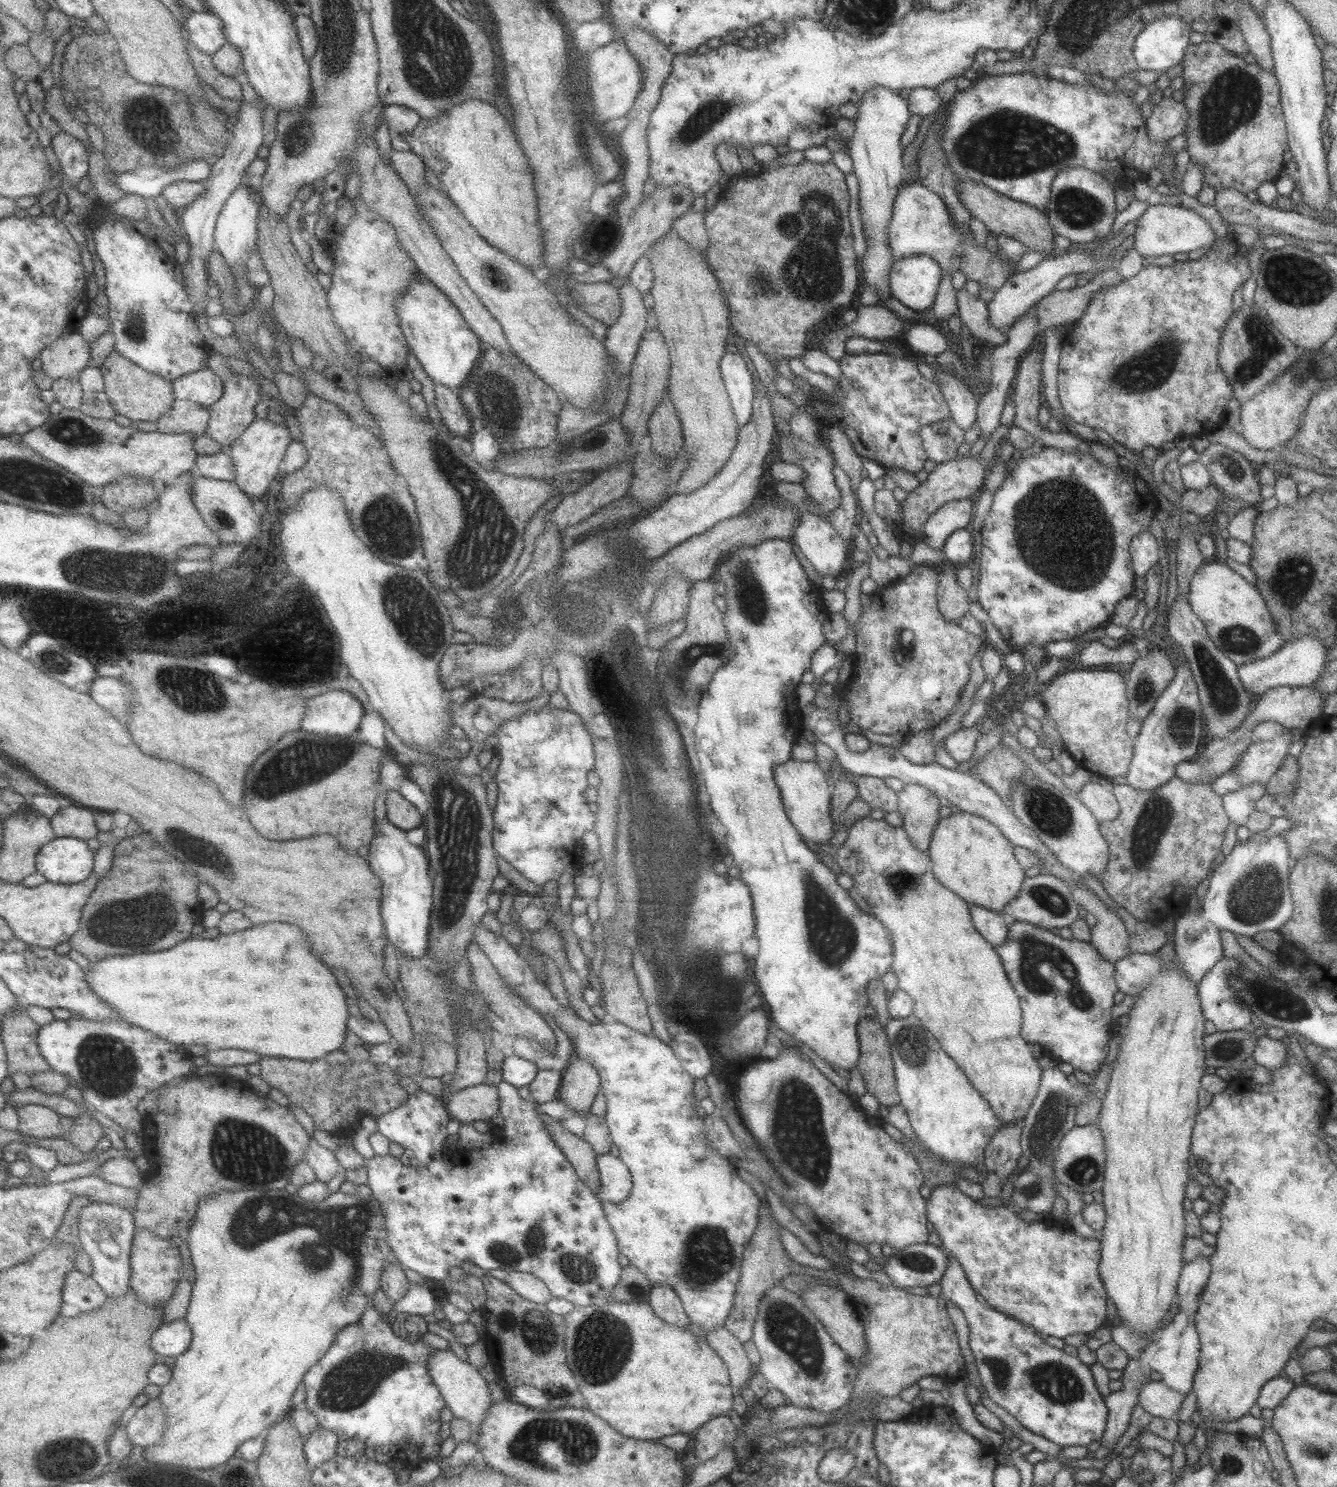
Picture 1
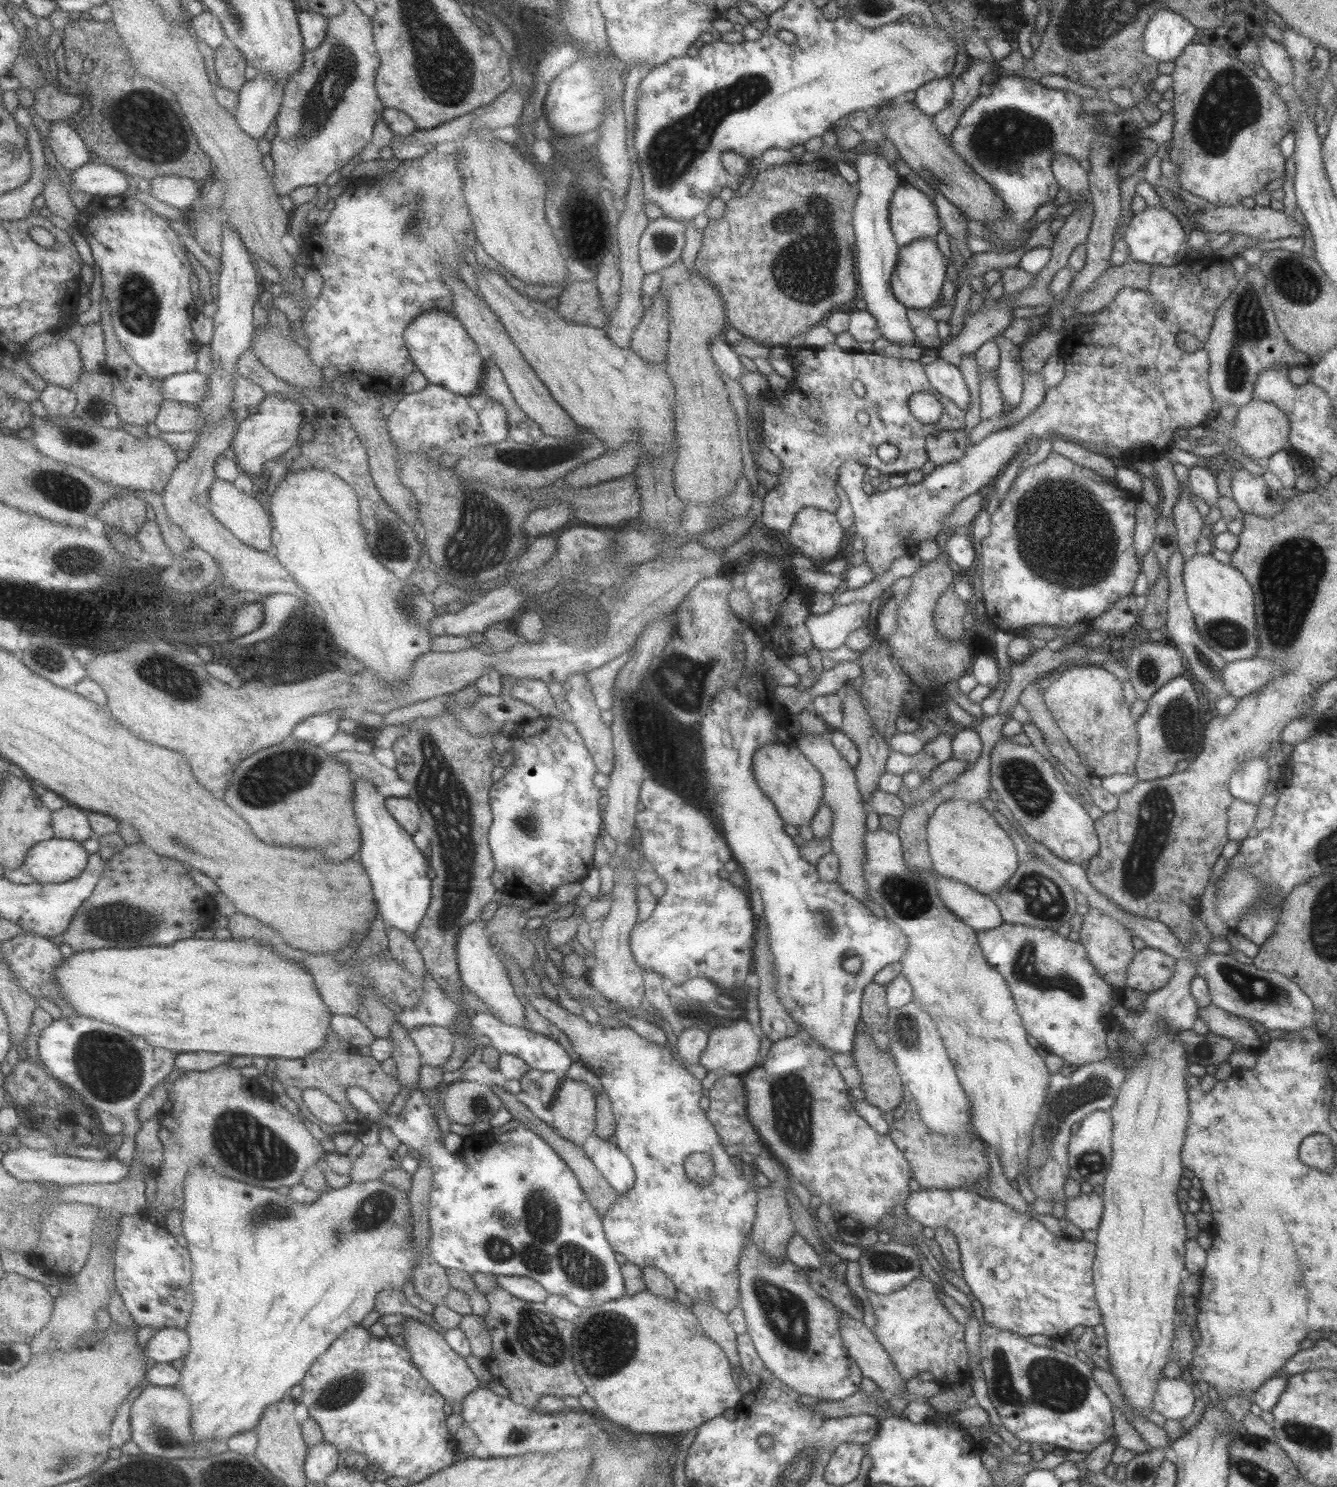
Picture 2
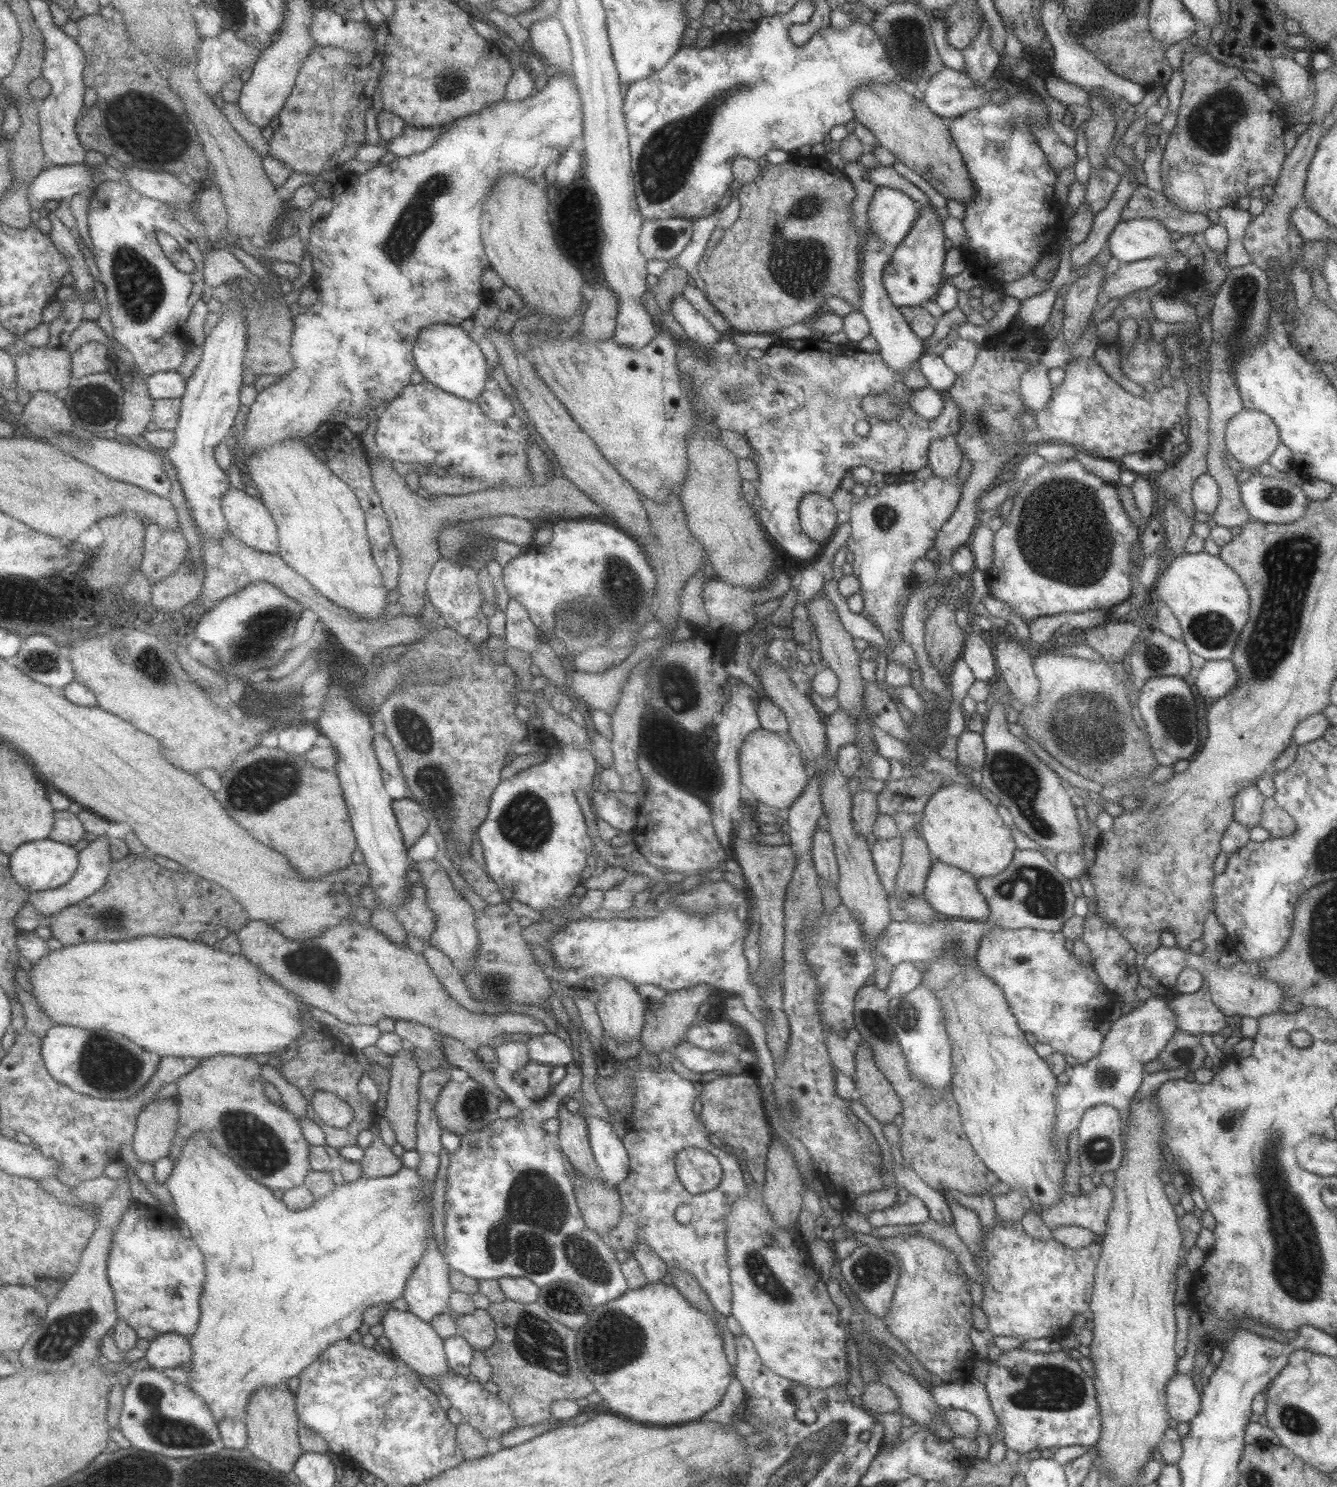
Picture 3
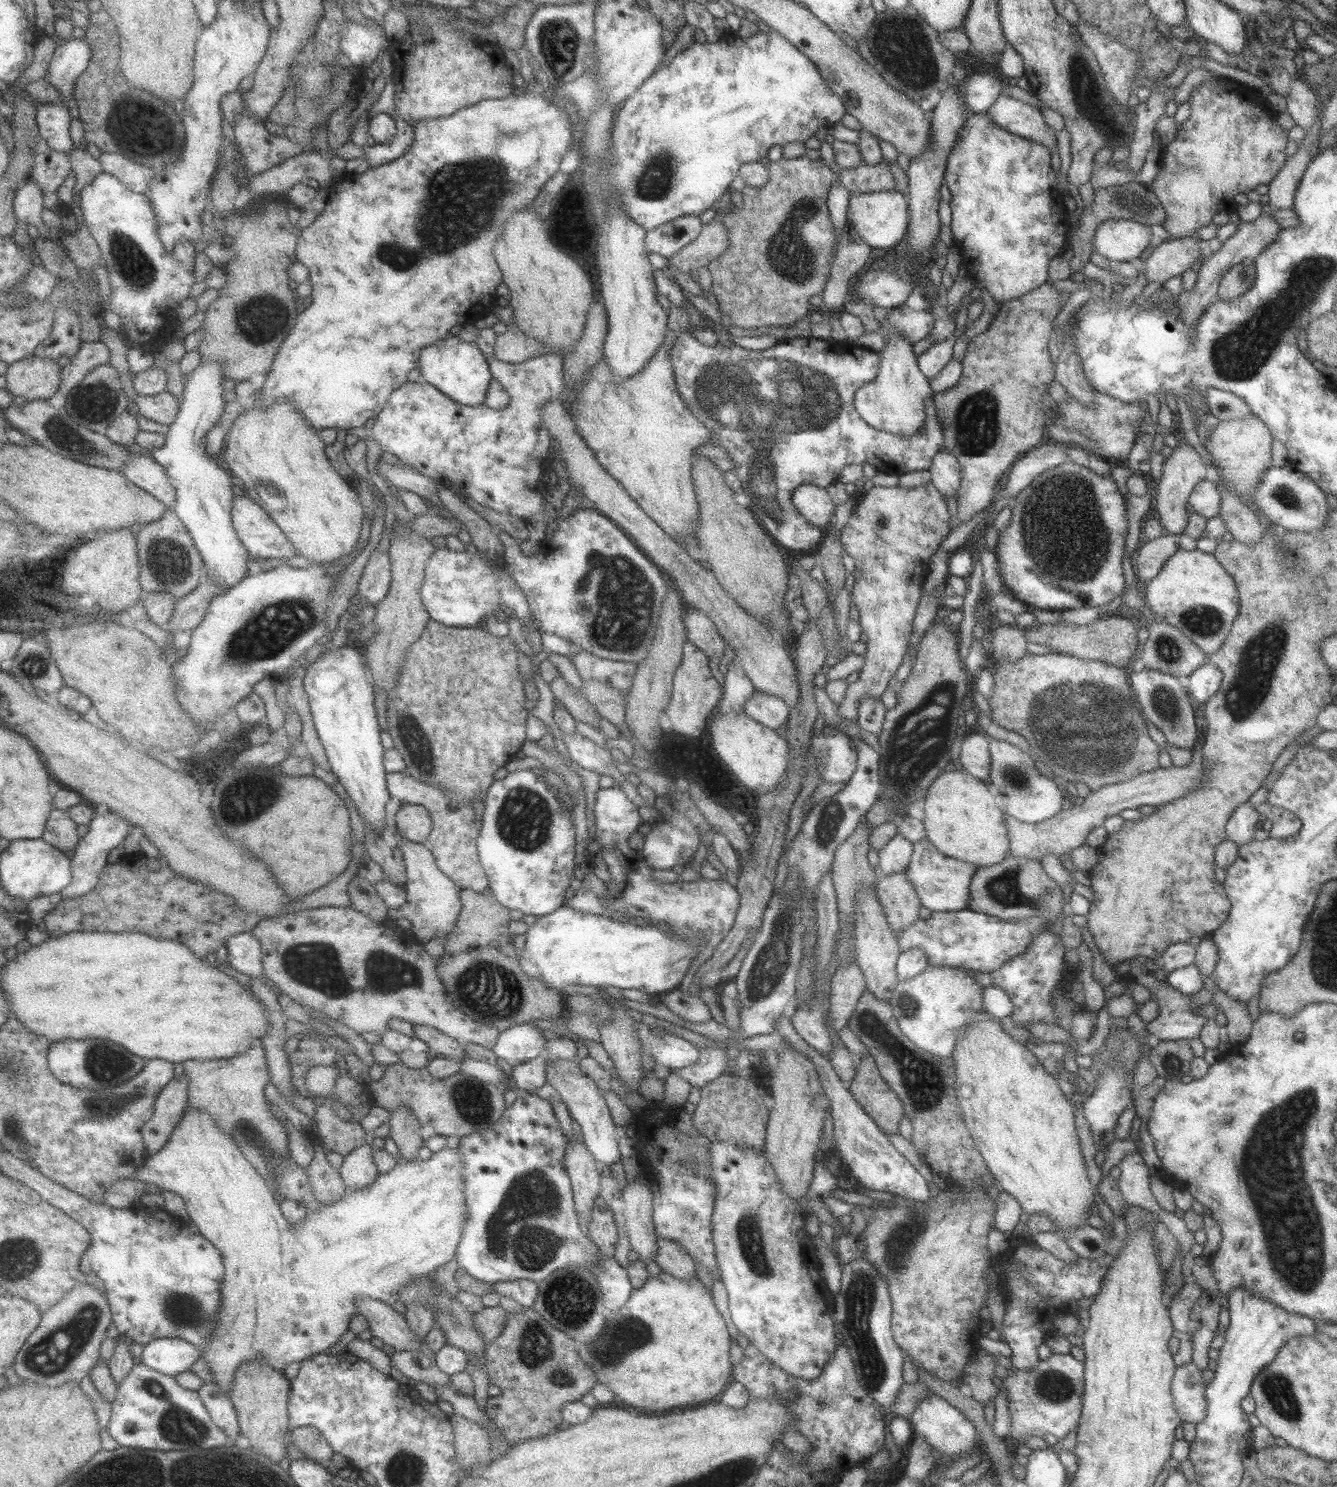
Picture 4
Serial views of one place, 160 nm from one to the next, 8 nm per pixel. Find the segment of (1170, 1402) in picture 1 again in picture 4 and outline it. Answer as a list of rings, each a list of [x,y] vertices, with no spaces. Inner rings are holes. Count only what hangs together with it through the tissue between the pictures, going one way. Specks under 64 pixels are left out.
[[[1192,1362],[1176,1367],[1170,1385],[1170,1392],[1173,1397],[1175,1412],[1181,1417],[1182,1421],[1196,1424],[1204,1419],[1206,1415],[1205,1386],[1201,1379],[1201,1369]]]

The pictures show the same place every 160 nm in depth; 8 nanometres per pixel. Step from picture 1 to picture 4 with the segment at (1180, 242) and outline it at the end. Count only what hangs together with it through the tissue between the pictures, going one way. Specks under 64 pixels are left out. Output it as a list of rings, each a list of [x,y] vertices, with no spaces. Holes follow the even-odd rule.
[[[1107,218],[1095,228],[1094,254],[1107,261],[1134,263],[1151,237],[1154,237],[1153,227],[1146,228],[1131,220]]]

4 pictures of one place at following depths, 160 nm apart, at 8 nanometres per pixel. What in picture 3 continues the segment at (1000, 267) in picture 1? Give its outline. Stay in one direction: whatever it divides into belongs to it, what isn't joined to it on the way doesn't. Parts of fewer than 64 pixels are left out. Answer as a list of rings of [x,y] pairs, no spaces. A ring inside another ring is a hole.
[[[879,186],[867,208],[867,225],[873,237],[892,251],[919,218],[921,206],[899,190]]]

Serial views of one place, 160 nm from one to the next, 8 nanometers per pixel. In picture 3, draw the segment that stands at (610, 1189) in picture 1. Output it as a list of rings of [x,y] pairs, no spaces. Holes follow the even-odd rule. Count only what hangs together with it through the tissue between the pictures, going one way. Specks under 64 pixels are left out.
[[[589,1116],[589,1118],[585,1118],[585,1123],[587,1123],[589,1147],[600,1175],[607,1178],[609,1185],[617,1186],[626,1179],[630,1172],[629,1157],[627,1157],[621,1140],[617,1138],[611,1123],[607,1122],[606,1119]]]

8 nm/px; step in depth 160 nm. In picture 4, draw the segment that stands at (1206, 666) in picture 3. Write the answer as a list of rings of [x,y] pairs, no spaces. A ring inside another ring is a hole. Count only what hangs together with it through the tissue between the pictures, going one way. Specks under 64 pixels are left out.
[[[1204,663],[1199,668],[1195,668],[1191,675],[1184,679],[1185,688],[1189,698],[1195,702],[1207,703],[1219,689],[1221,685],[1221,672],[1215,666]]]

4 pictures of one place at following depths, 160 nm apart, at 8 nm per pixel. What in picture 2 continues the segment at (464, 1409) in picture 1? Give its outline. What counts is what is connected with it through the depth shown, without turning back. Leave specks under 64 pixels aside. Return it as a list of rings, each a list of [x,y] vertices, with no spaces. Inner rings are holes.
[[[412,1317],[404,1323],[404,1332],[402,1336],[406,1341],[406,1347],[413,1356],[414,1363],[417,1368],[424,1374],[428,1382],[441,1394],[450,1404],[455,1402],[461,1403],[465,1396],[479,1388],[479,1381],[473,1373],[469,1371],[469,1366],[466,1365],[464,1358],[459,1356],[447,1344],[447,1339],[444,1333],[437,1332],[435,1328],[431,1328],[429,1324],[419,1322]]]

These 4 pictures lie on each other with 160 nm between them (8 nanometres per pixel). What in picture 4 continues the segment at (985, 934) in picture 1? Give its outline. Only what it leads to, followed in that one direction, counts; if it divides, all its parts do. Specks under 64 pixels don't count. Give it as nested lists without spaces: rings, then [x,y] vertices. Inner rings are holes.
[[[925,838],[912,843],[912,855],[904,873],[920,900],[920,906],[933,912],[951,912],[967,909],[968,886],[977,867],[975,863],[945,856]]]

